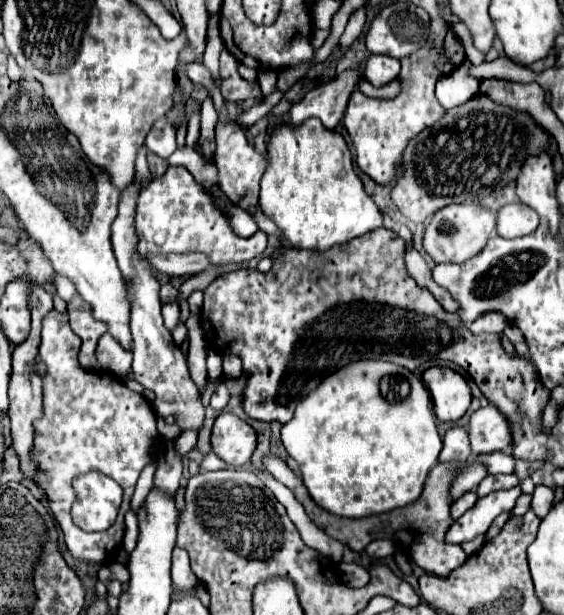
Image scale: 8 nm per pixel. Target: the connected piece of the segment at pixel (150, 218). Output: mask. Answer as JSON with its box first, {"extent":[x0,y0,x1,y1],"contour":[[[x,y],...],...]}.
{"extent":[135,167,267,265],"contour":[[[169,167],[165,175],[141,189],[135,211],[139,253],[205,253],[213,265],[245,263],[259,257],[267,247],[267,235],[257,231],[249,238],[233,233],[227,217],[213,205],[211,195],[193,179],[185,167]]]}

